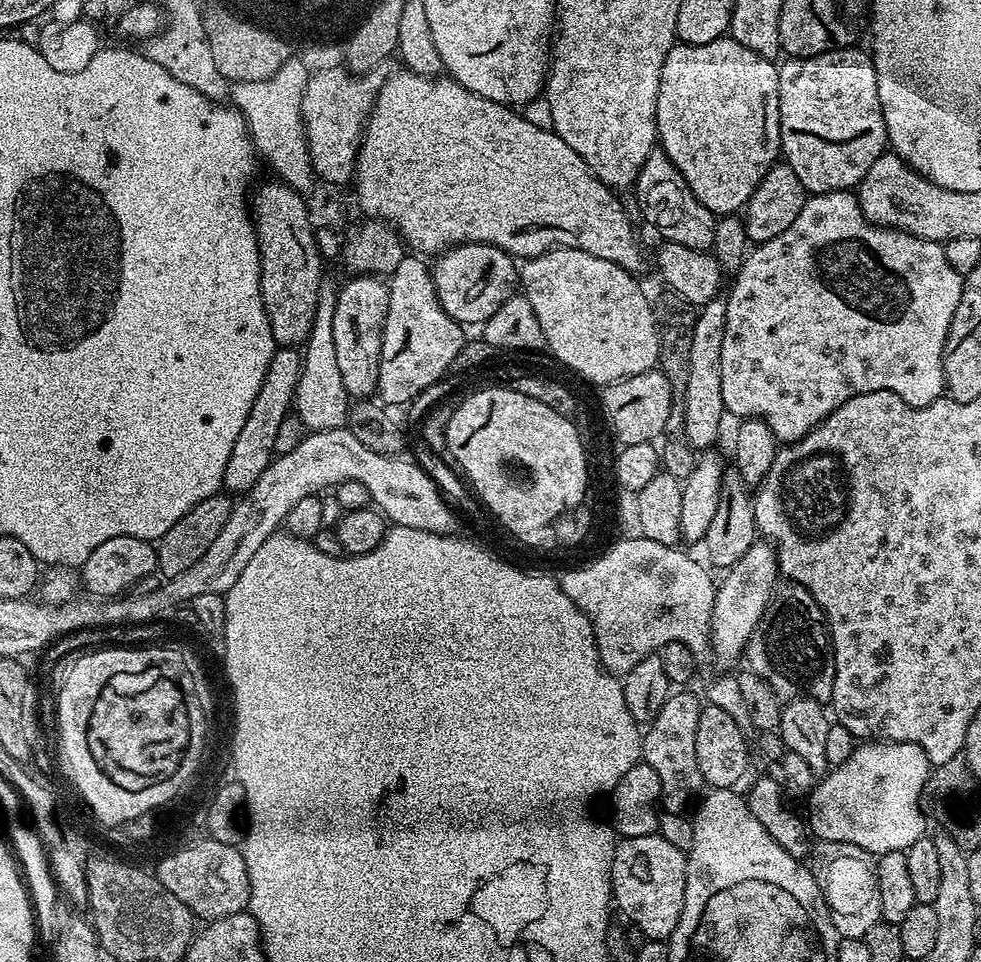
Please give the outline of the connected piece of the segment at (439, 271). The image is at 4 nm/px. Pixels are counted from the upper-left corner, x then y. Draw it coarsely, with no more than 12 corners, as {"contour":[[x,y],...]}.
{"contour":[[457,244],[430,271],[438,302],[482,326],[514,295],[498,246]]}

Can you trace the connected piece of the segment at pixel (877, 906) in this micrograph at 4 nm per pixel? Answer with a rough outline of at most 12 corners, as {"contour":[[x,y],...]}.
{"contour":[[819,841],[812,877],[837,937],[881,923],[877,857]]}

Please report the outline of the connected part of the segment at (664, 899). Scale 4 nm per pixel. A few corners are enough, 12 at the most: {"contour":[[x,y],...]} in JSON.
{"contour":[[658,834],[623,837],[612,898],[667,941],[682,918],[688,858]]}

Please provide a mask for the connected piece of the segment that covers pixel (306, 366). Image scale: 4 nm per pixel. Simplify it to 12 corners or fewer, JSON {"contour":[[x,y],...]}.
{"contour":[[323,271],[293,400],[307,431],[347,423],[335,356],[340,278]]}

